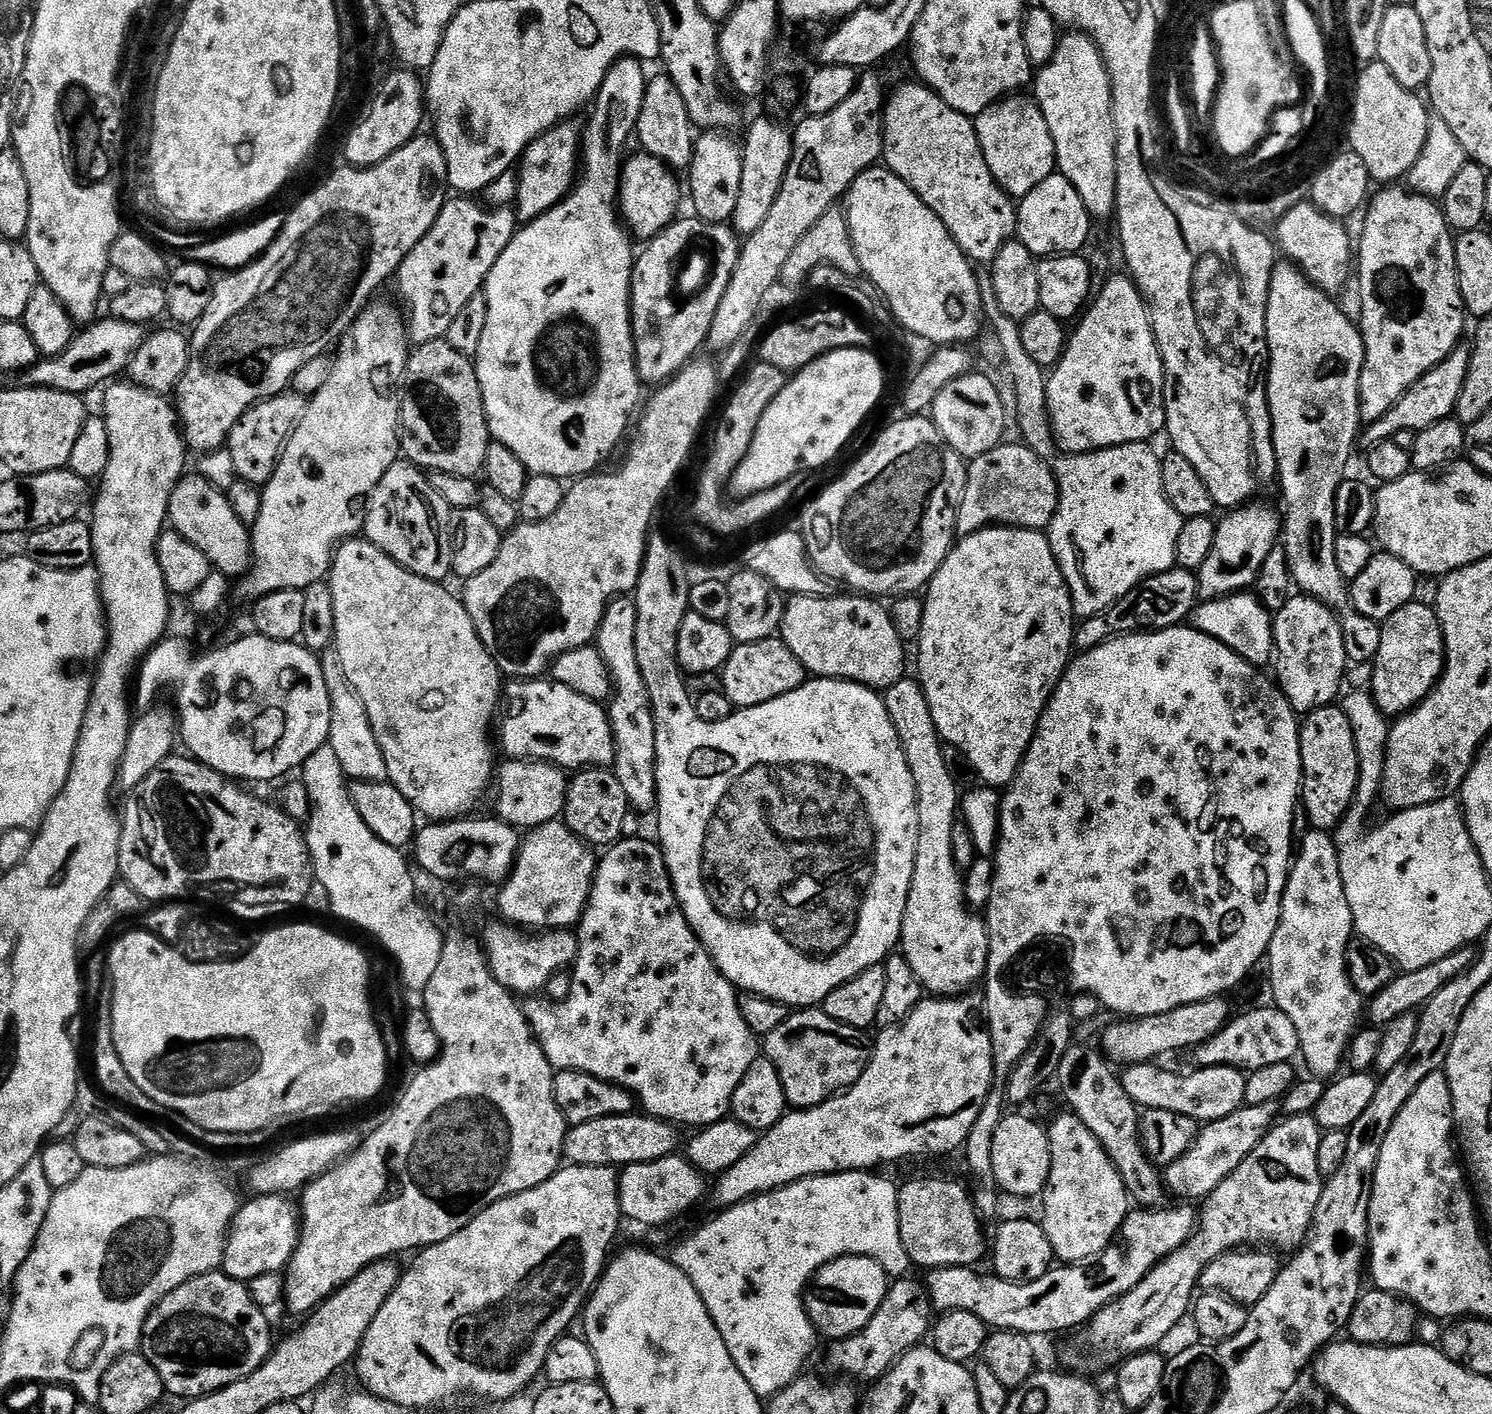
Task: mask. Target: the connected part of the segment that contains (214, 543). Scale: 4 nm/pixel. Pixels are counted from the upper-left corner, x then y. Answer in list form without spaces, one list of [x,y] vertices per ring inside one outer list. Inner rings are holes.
[[[199,474],[185,475],[176,483],[168,503],[168,520],[175,532],[194,542],[194,546],[206,554],[215,571],[229,578],[240,578],[251,569],[252,533],[249,525],[243,524],[238,514],[234,514],[234,506],[230,506],[227,495]]]

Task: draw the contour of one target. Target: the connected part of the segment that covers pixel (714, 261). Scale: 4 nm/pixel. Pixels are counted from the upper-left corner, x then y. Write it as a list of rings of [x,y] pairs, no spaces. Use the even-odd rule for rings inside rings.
[[[691,219],[673,220],[643,245],[644,253],[634,260],[632,335],[636,337],[636,362],[645,385],[660,386],[671,380],[700,347],[707,345],[718,302],[722,302],[734,266],[738,266],[741,237],[728,224]]]

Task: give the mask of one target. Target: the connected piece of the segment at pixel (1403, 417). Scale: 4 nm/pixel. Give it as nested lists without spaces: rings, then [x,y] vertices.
[[[1458,346],[1421,380],[1414,382],[1414,386],[1410,386],[1407,394],[1385,416],[1363,429],[1362,440],[1365,440],[1365,445],[1371,446],[1383,440],[1390,440],[1398,430],[1414,430],[1418,433],[1426,426],[1434,426],[1434,422],[1449,419],[1455,413],[1458,394],[1462,394],[1471,357],[1471,351],[1467,347]]]

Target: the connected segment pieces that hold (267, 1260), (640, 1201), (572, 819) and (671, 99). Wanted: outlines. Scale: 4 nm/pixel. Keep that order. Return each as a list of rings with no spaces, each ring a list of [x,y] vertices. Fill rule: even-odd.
[[[253,1195],[252,1200],[245,1199],[239,1211],[232,1219],[232,1226],[228,1229],[228,1245],[224,1247],[224,1263],[222,1271],[225,1276],[232,1276],[235,1280],[247,1282],[258,1278],[259,1275],[283,1271],[296,1252],[297,1242],[300,1240],[301,1219],[295,1203],[289,1197],[270,1195]]]
[[[673,1154],[641,1164],[629,1164],[619,1173],[620,1211],[640,1224],[668,1224],[688,1212],[704,1196],[705,1173],[683,1155]]]
[[[588,766],[577,771],[569,779],[562,820],[585,844],[611,846],[617,843],[625,835],[624,823],[627,822],[628,815],[630,815],[628,799],[615,771],[604,766]]]
[[[666,74],[659,75],[648,80],[635,135],[640,136],[639,147],[645,153],[660,159],[672,170],[688,170],[692,167],[692,155],[696,149],[698,132],[686,110],[686,102],[682,102],[682,94],[678,94],[678,86],[674,86],[674,82]]]

